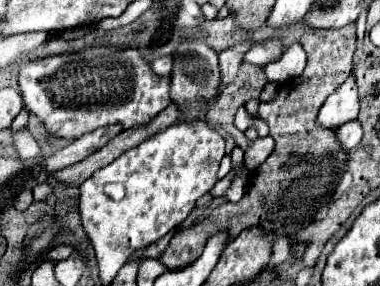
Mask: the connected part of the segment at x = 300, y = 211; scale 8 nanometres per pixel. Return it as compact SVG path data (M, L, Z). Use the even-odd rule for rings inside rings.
M355 23L335 31L309 31L301 37L301 45L307 53L307 67L303 75L293 79L289 85L281 85L283 89L279 87L273 101L259 105L259 117L269 123L269 135L275 139L273 153L255 171L255 177L251 177L239 203L221 203L209 217L173 235L163 255L159 255L159 261L167 269L191 265L199 253L203 253L203 245L211 233L219 233L219 229L227 229L227 233L231 233L231 241L251 227L259 227L277 237L295 235L295 231L315 219L317 211L327 205L335 193L335 187L345 173L347 153L341 151L335 129L323 129L315 117L323 101L351 75L353 53L357 47ZM295 155L305 157L305 161L291 165L291 157Z

